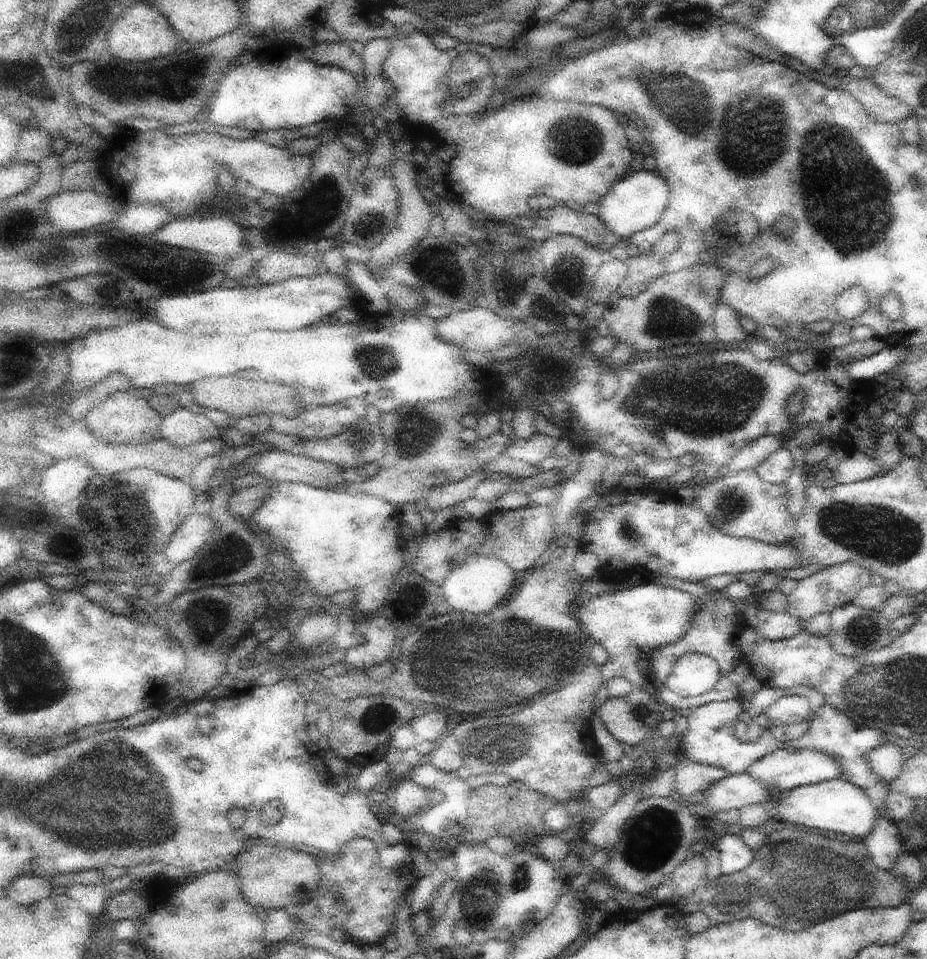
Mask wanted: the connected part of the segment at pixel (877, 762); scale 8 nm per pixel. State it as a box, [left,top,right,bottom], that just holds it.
[868,743,907,782]

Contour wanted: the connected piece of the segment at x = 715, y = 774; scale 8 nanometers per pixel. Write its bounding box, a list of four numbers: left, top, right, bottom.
[675,754,730,801]

